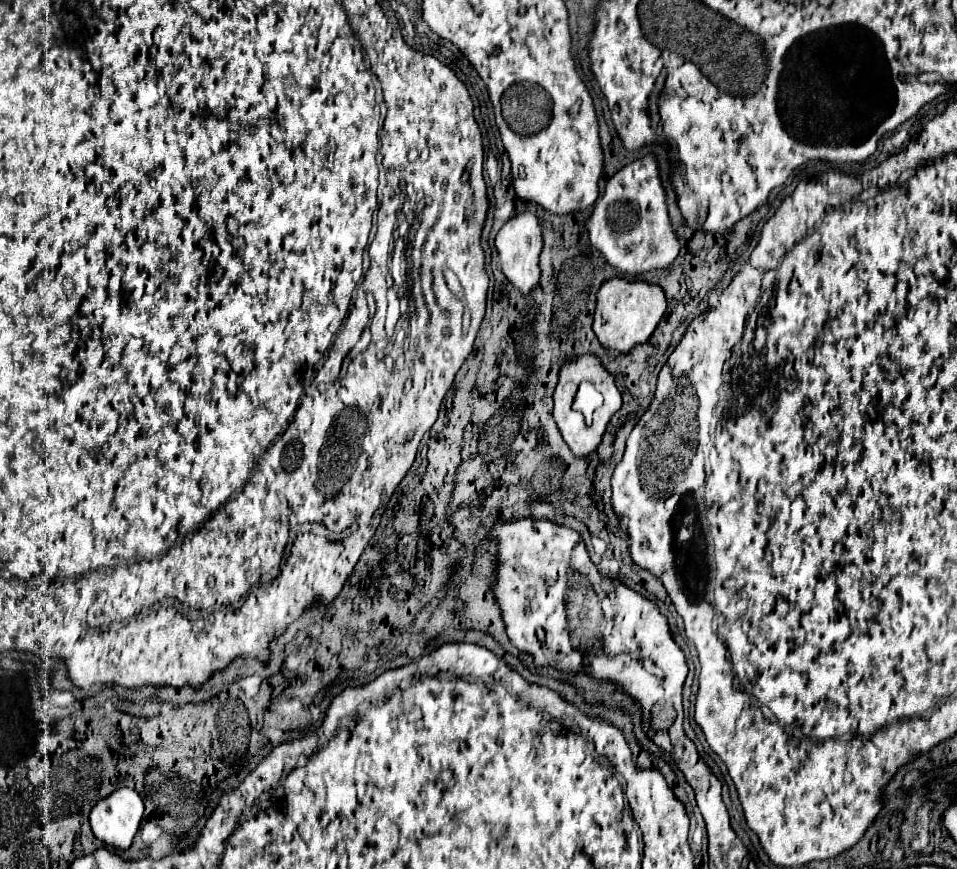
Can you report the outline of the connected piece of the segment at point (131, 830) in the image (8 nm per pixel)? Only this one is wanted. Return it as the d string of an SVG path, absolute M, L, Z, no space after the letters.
M115 789L91 809L91 829L107 847L129 849L143 819L143 799L135 789Z

